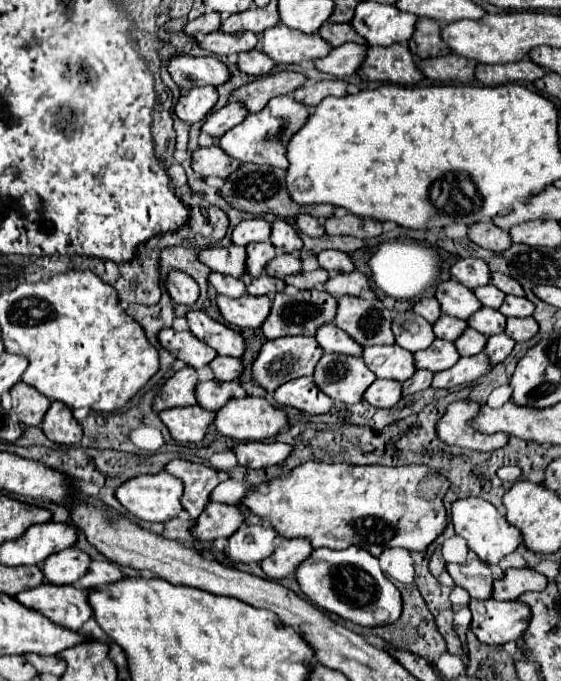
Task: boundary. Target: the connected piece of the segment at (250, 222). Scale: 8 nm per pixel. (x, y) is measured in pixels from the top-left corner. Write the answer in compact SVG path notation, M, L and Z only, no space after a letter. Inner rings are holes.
M247 219L241 221L241 225L237 225L231 233L231 241L235 245L249 245L249 243L259 243L259 241L269 241L269 233L271 233L271 225L263 219Z

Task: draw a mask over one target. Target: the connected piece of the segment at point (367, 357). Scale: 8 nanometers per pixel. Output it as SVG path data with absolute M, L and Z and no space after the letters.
M399 345L365 347L363 361L375 373L377 379L393 379L403 383L415 373L413 353L407 353Z

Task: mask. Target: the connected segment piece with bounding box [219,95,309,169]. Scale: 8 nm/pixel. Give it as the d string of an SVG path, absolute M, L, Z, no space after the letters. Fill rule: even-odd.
M281 95L269 101L265 109L255 115L247 115L239 127L233 127L219 139L219 147L241 163L257 163L257 165L271 165L287 169L289 161L285 157L285 147L289 139L301 129L301 125L309 117L309 107L295 101L291 95Z

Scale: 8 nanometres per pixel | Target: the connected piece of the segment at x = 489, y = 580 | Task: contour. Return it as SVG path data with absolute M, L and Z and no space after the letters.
M449 563L447 571L453 577L455 585L467 589L469 595L475 599L489 599L493 581L503 577L501 567L497 567L497 565L489 565L489 575L465 575L461 571L461 565L457 565L457 563Z

